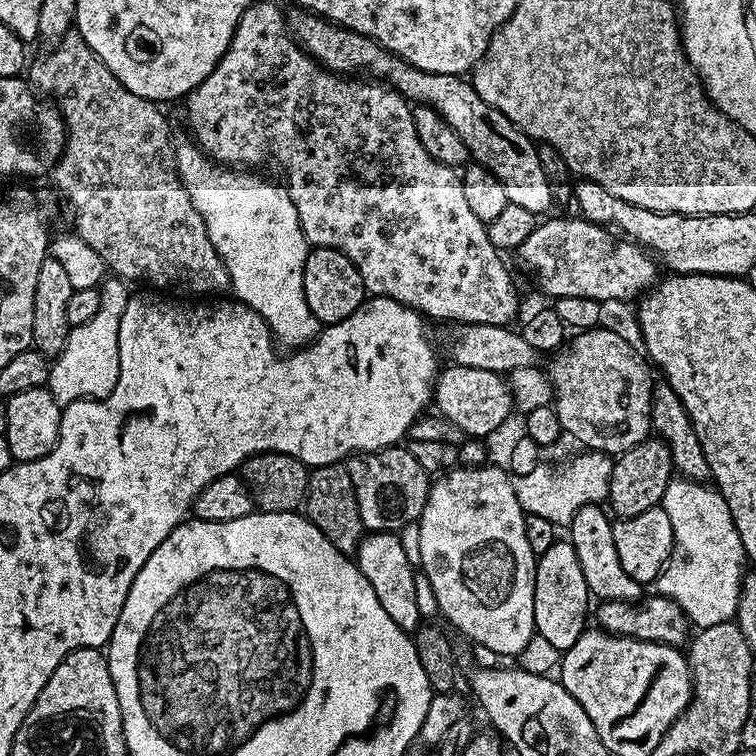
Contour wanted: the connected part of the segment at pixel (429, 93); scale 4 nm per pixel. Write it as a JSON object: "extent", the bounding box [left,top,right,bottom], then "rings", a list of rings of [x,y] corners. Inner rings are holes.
{"extent":[286,10,553,214],"rings":[[[307,10],[289,11],[286,16],[286,27],[292,39],[316,59],[323,68],[337,74],[363,74],[368,78],[382,78],[388,87],[396,89],[405,100],[416,106],[433,108],[444,121],[458,134],[466,146],[469,157],[481,164],[490,174],[506,188],[509,204],[523,206],[537,214],[544,214],[548,207],[553,207],[552,191],[538,162],[537,145],[506,114],[490,106],[478,94],[471,79],[450,74],[423,72],[414,65],[387,52],[376,40],[342,28],[339,24],[325,20],[315,12]]]}

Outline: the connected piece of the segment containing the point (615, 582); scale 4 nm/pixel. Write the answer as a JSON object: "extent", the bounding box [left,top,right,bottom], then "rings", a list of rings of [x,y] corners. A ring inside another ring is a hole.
{"extent":[570,503,642,601],"rings":[[[599,503],[583,505],[574,514],[571,523],[570,541],[578,558],[578,565],[582,568],[582,575],[586,586],[597,601],[630,600],[637,601],[642,596],[642,586],[626,570],[622,570],[622,562],[618,562],[618,550],[614,550],[613,521],[609,513]]]}

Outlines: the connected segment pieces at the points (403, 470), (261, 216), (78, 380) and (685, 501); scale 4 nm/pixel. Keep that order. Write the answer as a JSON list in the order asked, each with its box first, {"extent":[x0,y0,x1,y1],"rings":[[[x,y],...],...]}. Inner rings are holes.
[{"extent":[346,446,430,533],"rings":[[[393,446],[381,448],[379,452],[353,454],[348,457],[346,467],[350,482],[354,482],[354,494],[358,498],[358,510],[365,529],[399,533],[400,528],[419,521],[426,506],[430,473],[407,447]]]},{"extent":[175,143,322,350],"rings":[[[187,143],[175,145],[176,169],[182,186],[186,186],[186,194],[190,194],[190,202],[194,202],[194,210],[198,210],[206,222],[206,234],[210,242],[214,242],[214,250],[226,266],[228,283],[235,299],[250,306],[268,323],[277,345],[284,347],[285,344],[285,349],[295,350],[311,344],[320,335],[322,325],[318,318],[314,318],[310,306],[306,306],[306,294],[302,286],[310,245],[298,222],[298,210],[287,187],[280,182],[275,184],[272,180],[251,176],[248,173],[251,171],[218,164],[204,155],[195,143]]]},{"extent":[46,278,130,405],"rings":[[[119,278],[105,279],[100,288],[100,308],[94,318],[75,325],[68,333],[62,354],[51,361],[46,387],[60,405],[75,400],[102,400],[114,390],[120,373],[118,326],[130,295],[129,289],[124,288],[125,281]]]},{"extent":[654,478,746,629],"rings":[[[674,478],[666,486],[662,506],[674,529],[674,546],[668,565],[654,581],[655,591],[673,600],[697,629],[732,620],[746,575],[746,557],[726,498],[707,483]]]}]

